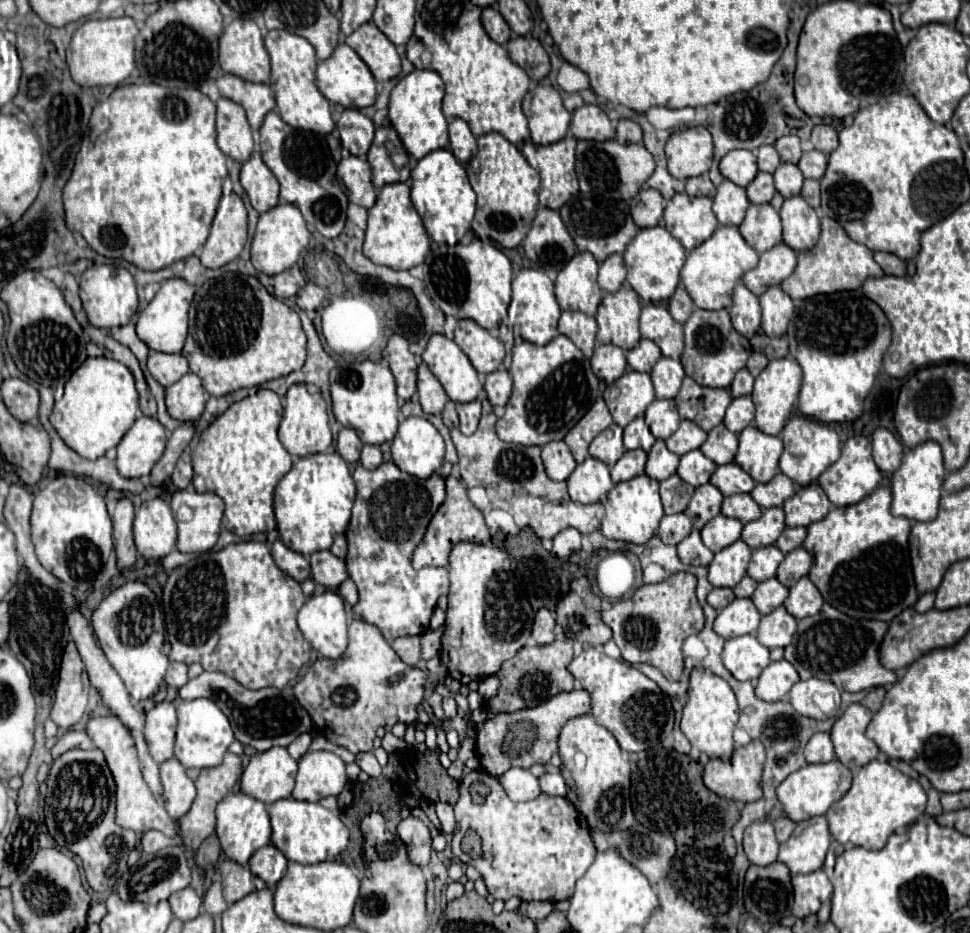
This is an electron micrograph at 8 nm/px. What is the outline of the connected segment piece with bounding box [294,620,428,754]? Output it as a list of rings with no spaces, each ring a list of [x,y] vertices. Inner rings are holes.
[[[354,620],[348,636],[350,644],[346,654],[338,660],[318,658],[306,676],[296,682],[294,696],[328,740],[360,754],[372,750],[376,728],[394,726],[396,722],[406,726],[418,722],[416,708],[424,700],[428,676],[420,668],[404,664],[374,624]]]

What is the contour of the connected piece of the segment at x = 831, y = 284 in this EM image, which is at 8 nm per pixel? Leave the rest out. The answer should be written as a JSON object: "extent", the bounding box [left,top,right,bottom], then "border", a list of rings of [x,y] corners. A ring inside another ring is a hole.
{"extent":[780,218,882,298],"border":[[[822,218],[822,234],[818,244],[812,250],[798,254],[798,266],[796,270],[780,284],[780,288],[792,298],[810,298],[816,294],[828,294],[828,292],[842,292],[842,290],[858,290],[866,278],[882,276],[882,268],[874,262],[872,250],[864,244],[854,242],[848,238],[844,228],[832,220]]]}

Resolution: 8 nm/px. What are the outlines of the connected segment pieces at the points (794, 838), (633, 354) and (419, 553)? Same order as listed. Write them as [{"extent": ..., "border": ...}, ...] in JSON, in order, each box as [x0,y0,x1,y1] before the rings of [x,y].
[{"extent":[778,816,830,876],"border":[[[824,816],[800,822],[794,834],[780,844],[778,860],[788,866],[790,876],[808,874],[822,868],[830,848],[830,832]]]},{"extent":[626,338,662,372],"border":[[[642,338],[636,348],[626,352],[628,364],[638,372],[650,372],[654,368],[654,364],[660,360],[660,356],[662,356],[660,348],[648,338]]]},{"extent":[412,476,490,568],"border":[[[448,476],[448,480],[446,480],[446,492],[448,492],[448,494],[446,494],[444,504],[438,508],[436,516],[430,520],[428,530],[426,530],[426,536],[424,536],[424,540],[418,544],[418,548],[416,548],[416,552],[414,552],[414,558],[412,558],[414,568],[446,566],[452,546],[458,544],[458,542],[462,542],[462,540],[476,542],[476,544],[488,544],[488,542],[490,542],[490,532],[488,532],[488,526],[486,526],[486,522],[484,522],[484,516],[482,516],[482,512],[470,502],[470,498],[468,498],[468,494],[466,494],[466,486],[464,486],[458,478]]]}]

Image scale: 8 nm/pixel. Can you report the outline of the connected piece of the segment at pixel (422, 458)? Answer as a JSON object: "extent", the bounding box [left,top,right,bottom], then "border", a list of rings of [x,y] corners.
{"extent":[392,416,444,480],"border":[[[410,416],[392,440],[392,460],[402,472],[426,480],[444,462],[444,440],[432,422]]]}

